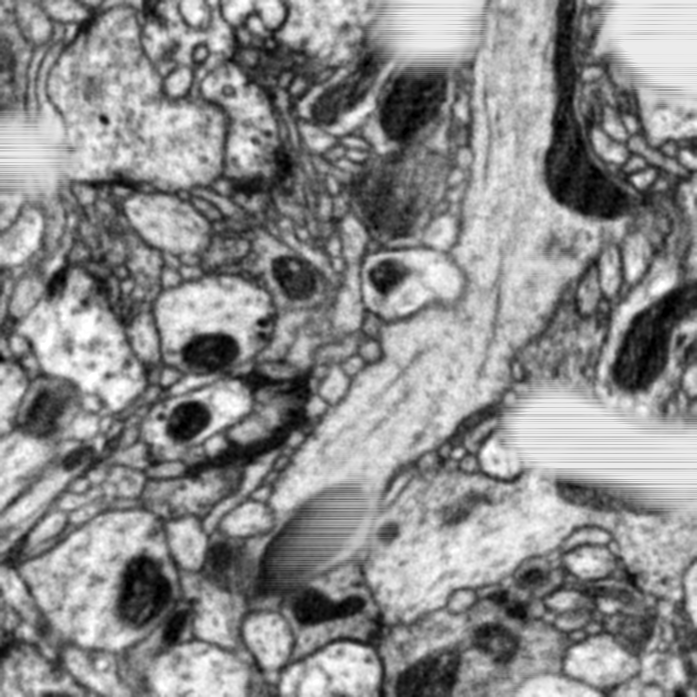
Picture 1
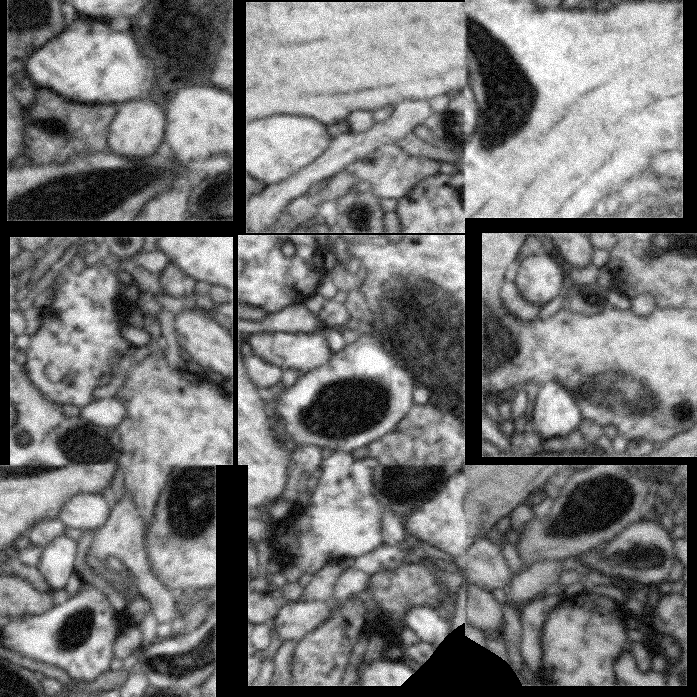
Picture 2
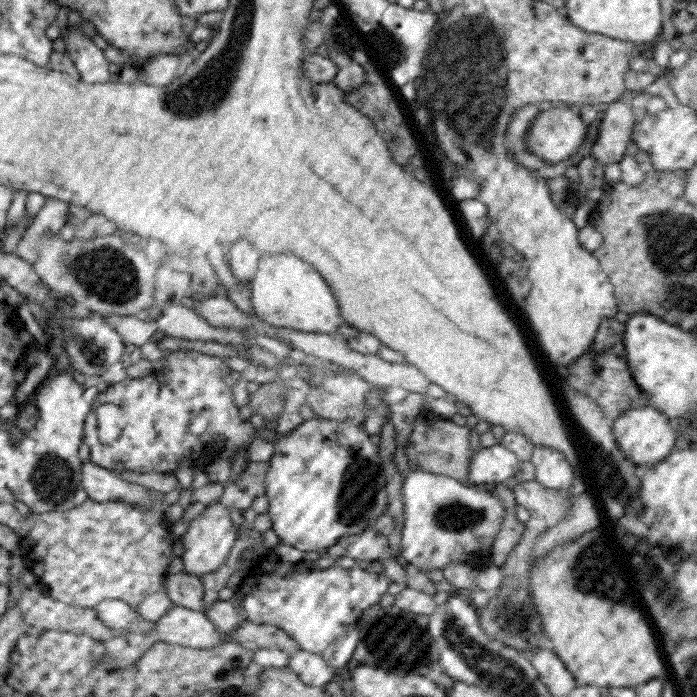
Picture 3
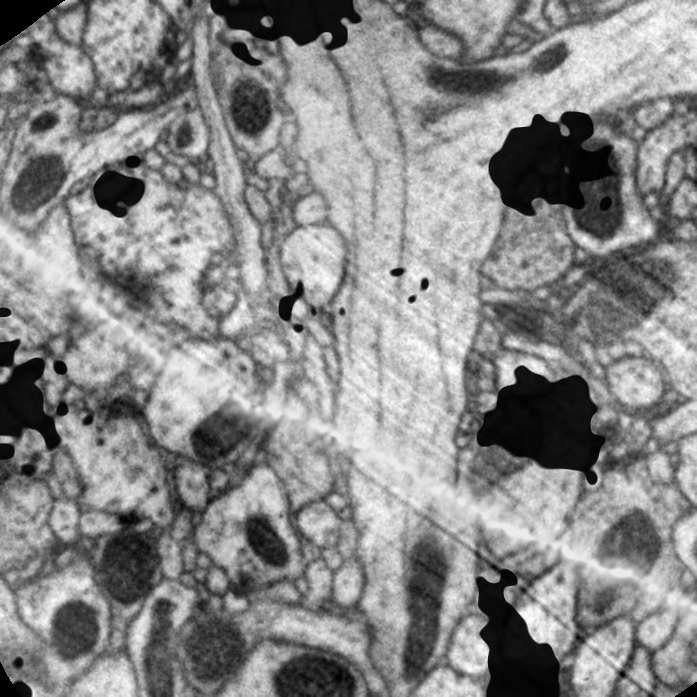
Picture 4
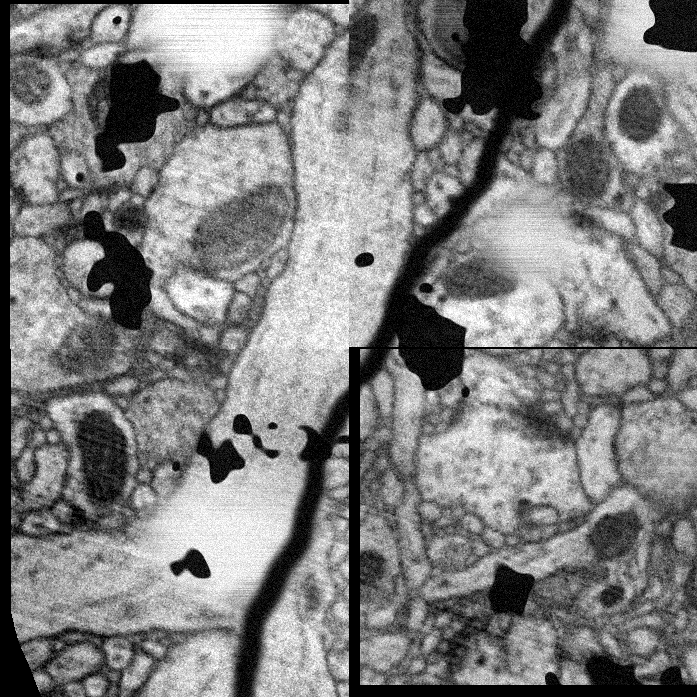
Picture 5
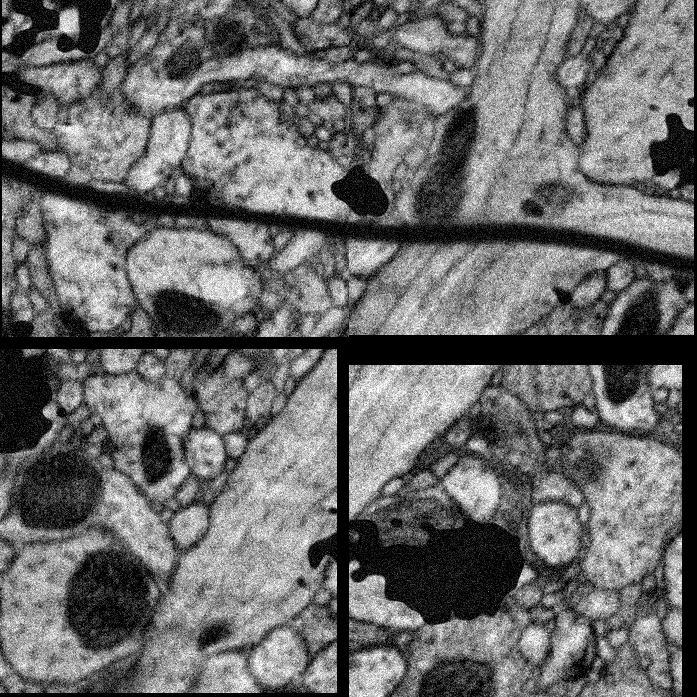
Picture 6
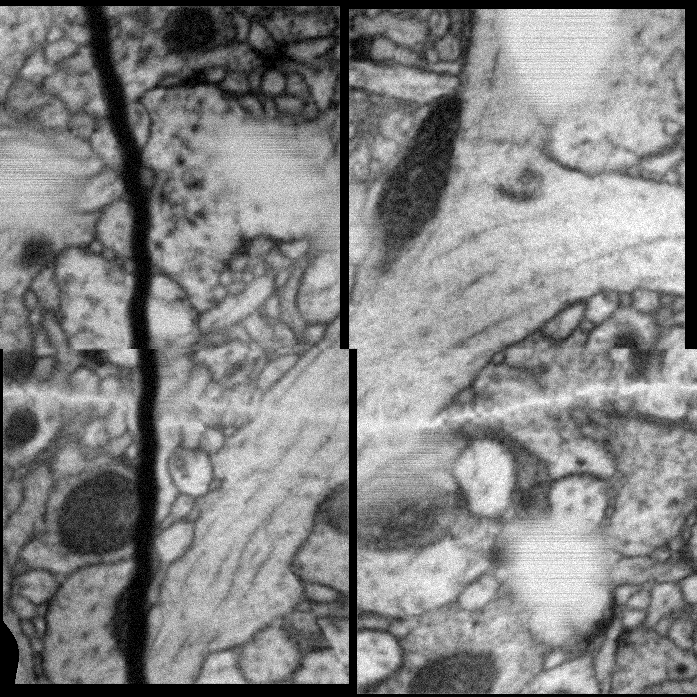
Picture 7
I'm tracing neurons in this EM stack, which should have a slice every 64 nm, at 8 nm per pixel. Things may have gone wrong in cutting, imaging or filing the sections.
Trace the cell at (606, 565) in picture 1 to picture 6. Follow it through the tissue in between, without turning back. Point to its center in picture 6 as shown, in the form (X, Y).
(555, 530)

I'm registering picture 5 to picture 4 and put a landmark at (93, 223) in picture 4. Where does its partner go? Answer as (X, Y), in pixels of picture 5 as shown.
(560, 486)

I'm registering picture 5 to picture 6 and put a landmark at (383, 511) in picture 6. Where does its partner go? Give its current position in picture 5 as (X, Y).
(274, 237)

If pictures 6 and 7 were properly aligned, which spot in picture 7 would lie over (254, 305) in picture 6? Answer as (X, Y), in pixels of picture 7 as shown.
(199, 343)

